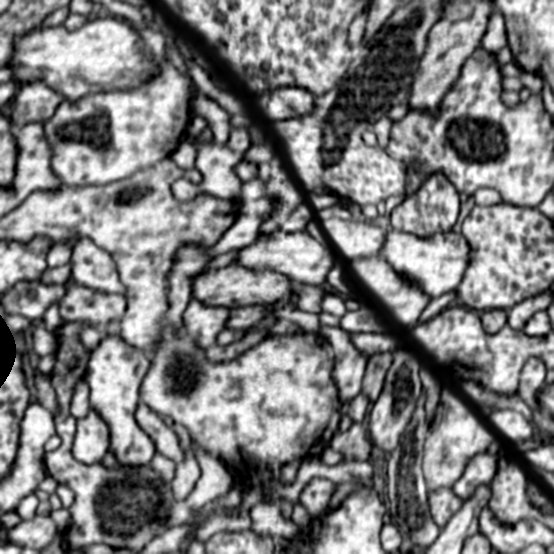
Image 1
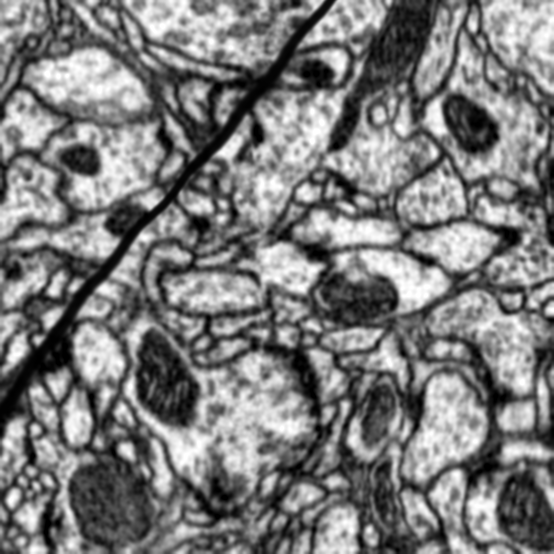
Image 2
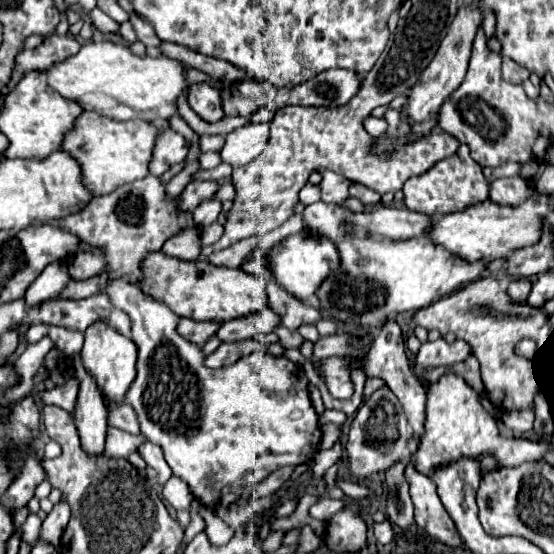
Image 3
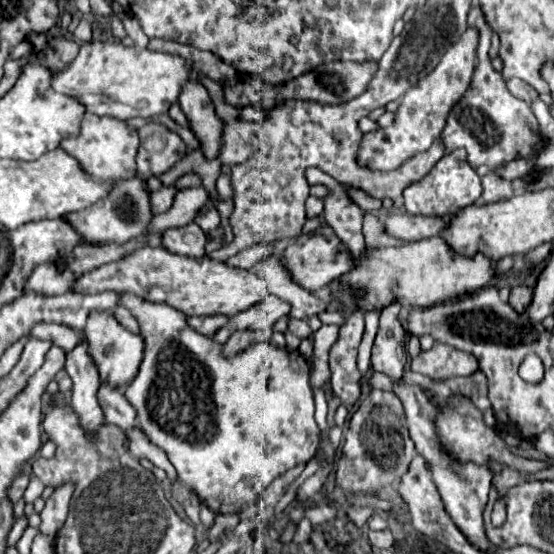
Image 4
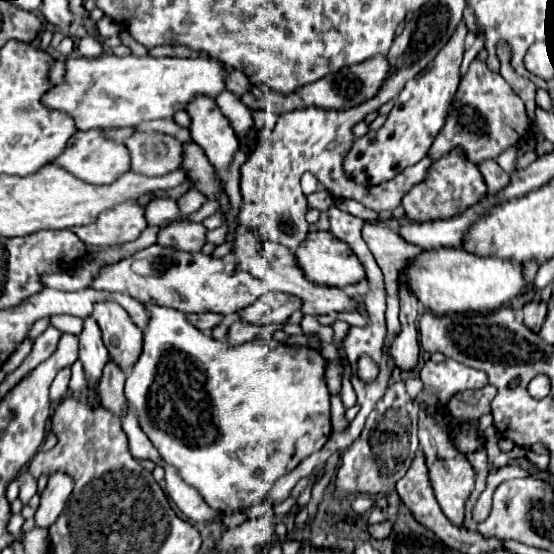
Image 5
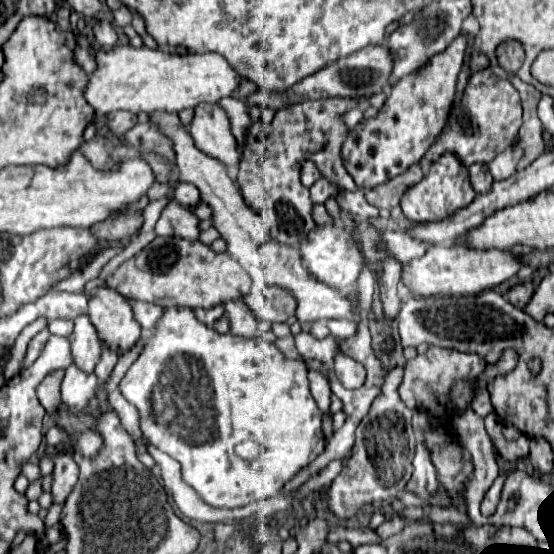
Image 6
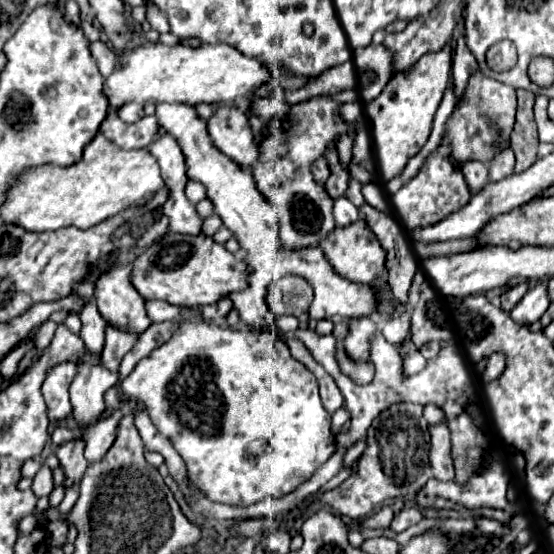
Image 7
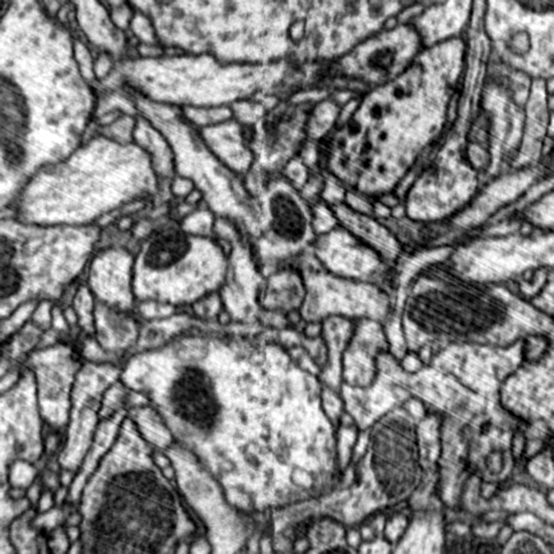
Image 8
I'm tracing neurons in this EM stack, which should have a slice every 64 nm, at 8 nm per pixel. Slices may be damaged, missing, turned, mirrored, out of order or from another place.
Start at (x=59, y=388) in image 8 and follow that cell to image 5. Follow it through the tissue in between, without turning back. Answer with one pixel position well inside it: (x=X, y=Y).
(x=61, y=385)

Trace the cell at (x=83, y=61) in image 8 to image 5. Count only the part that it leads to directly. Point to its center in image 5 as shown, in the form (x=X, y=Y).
(x=55, y=73)

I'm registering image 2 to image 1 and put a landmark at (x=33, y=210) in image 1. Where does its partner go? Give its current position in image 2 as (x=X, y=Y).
(x=31, y=231)

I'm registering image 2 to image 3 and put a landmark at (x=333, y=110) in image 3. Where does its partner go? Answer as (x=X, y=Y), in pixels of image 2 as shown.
(x=334, y=94)

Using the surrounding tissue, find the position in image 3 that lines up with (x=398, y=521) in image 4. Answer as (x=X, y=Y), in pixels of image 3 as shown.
(x=400, y=511)

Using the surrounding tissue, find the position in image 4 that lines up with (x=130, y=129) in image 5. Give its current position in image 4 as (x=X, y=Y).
(x=135, y=120)

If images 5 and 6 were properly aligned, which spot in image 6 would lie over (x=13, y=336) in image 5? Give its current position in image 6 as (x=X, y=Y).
(x=1, y=343)

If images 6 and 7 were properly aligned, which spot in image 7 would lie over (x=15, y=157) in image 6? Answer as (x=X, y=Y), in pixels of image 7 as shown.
(x=23, y=154)

